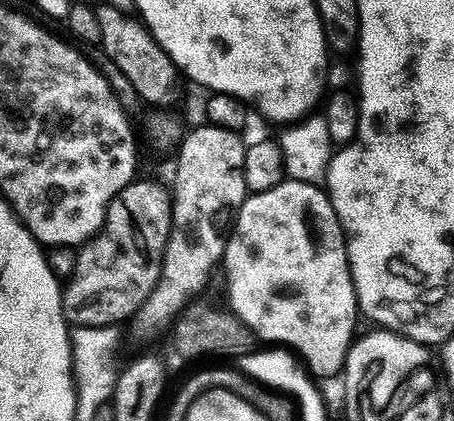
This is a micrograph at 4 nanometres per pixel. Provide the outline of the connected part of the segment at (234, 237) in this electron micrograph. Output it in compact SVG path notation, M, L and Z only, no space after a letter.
M284 178L269 190L250 193L239 209L243 211L243 216L236 212L233 217L233 227L225 240L231 245L231 252L224 248L222 267L255 264L255 292L263 292L263 320L267 320L267 300L271 300L271 304L279 304L279 320L283 320L283 304L291 304L291 320L339 320L339 324L331 324L331 364L308 364L305 367L315 378L342 373L347 349L357 336L355 315L358 317L361 309L355 297L351 268L343 268L347 237L339 222L339 213L331 205L331 197L318 184Z

